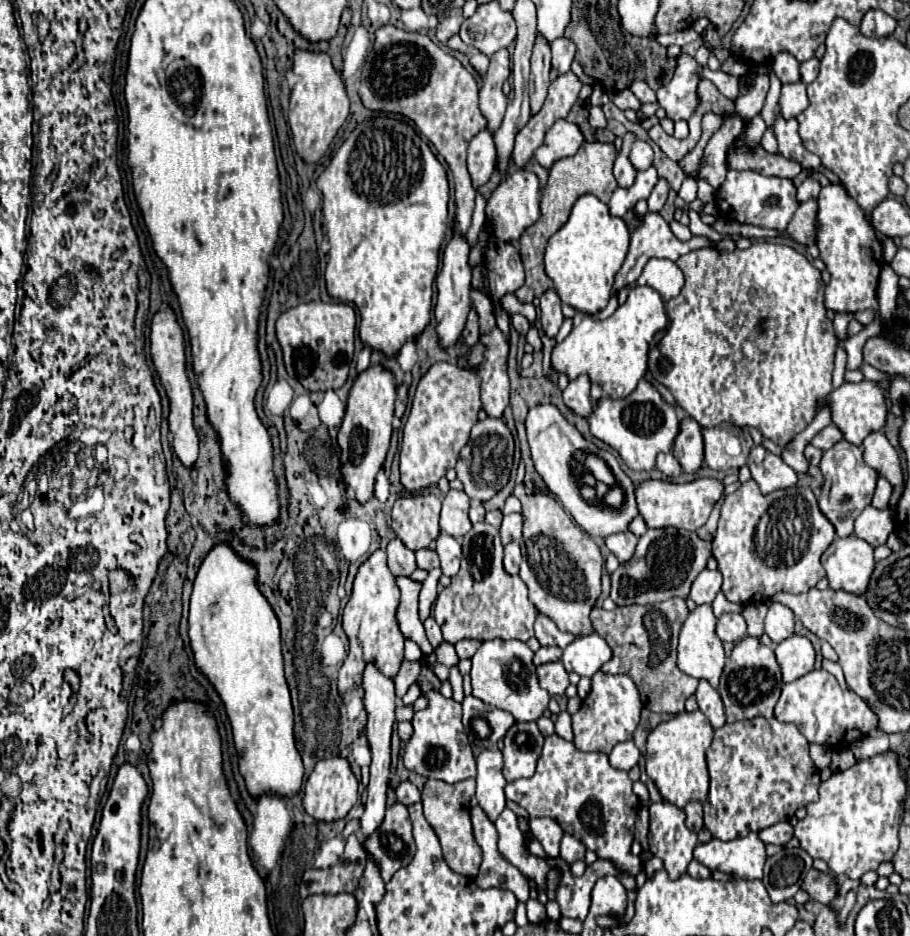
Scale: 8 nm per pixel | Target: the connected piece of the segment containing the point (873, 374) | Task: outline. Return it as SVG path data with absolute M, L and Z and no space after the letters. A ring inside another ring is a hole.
M864 363L860 366L859 370L862 372L864 379L869 381L880 381L887 379L889 381L893 380L893 377L877 370L876 368L872 367L871 365Z

